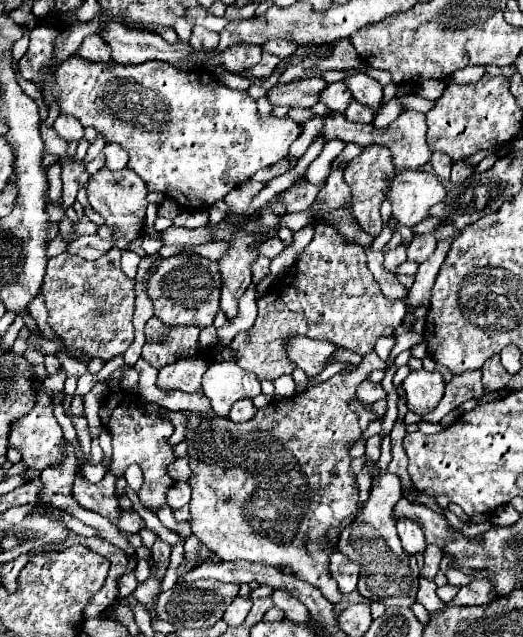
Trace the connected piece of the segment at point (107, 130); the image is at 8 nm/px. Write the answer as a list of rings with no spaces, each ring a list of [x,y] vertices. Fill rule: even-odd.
[[[38,21],[38,25],[30,31],[30,47],[22,57],[22,77],[32,81],[42,91],[48,107],[58,103],[62,115],[74,115],[84,127],[94,127],[104,135],[106,143],[118,143],[130,157],[126,167],[142,177],[148,191],[164,193],[182,209],[214,205],[236,185],[250,179],[256,171],[284,159],[292,141],[302,133],[300,125],[290,117],[276,119],[268,115],[266,119],[260,119],[256,101],[246,91],[228,89],[206,69],[182,71],[162,61],[146,61],[142,65],[92,63],[78,53],[70,55],[66,61],[56,61],[54,43],[60,31],[60,25]],[[128,95],[130,119],[126,119]]]

